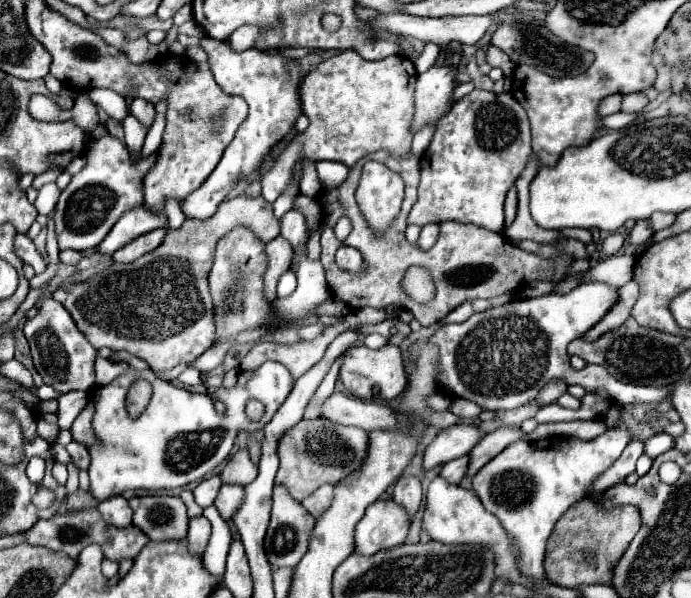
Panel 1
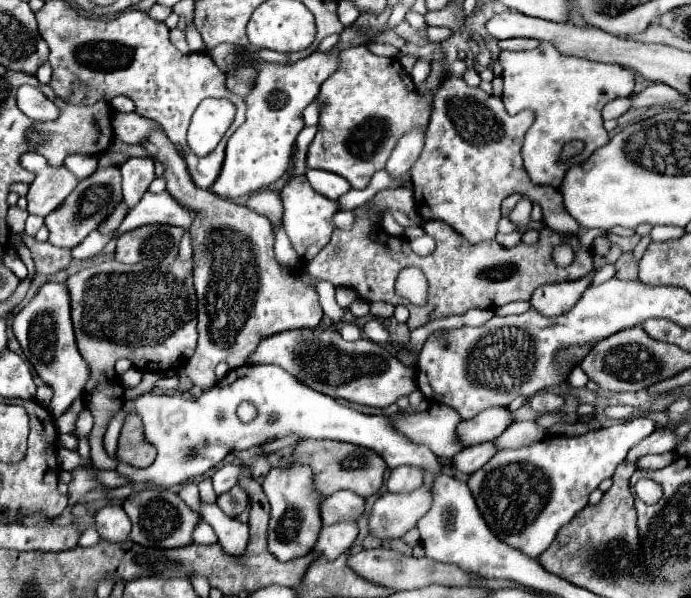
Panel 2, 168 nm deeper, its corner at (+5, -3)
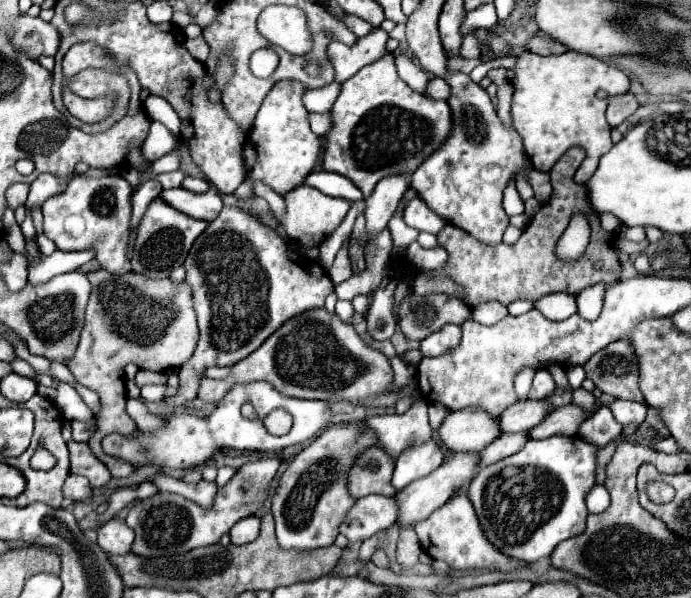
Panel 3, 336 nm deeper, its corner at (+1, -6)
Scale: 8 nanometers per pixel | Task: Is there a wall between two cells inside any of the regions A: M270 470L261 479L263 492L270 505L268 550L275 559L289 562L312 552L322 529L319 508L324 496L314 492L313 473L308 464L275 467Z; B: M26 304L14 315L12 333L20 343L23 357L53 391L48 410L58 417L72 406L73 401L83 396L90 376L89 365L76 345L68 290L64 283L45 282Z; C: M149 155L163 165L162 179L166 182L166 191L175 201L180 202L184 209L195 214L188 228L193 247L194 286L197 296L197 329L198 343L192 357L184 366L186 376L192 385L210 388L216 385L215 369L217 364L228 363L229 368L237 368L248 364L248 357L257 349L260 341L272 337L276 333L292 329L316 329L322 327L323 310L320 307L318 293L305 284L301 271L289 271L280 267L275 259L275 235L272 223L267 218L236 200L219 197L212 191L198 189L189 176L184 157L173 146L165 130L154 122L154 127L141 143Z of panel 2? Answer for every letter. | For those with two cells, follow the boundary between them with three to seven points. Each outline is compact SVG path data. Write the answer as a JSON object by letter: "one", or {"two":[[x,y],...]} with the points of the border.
{"A":"one","B":"one","C":"one"}

